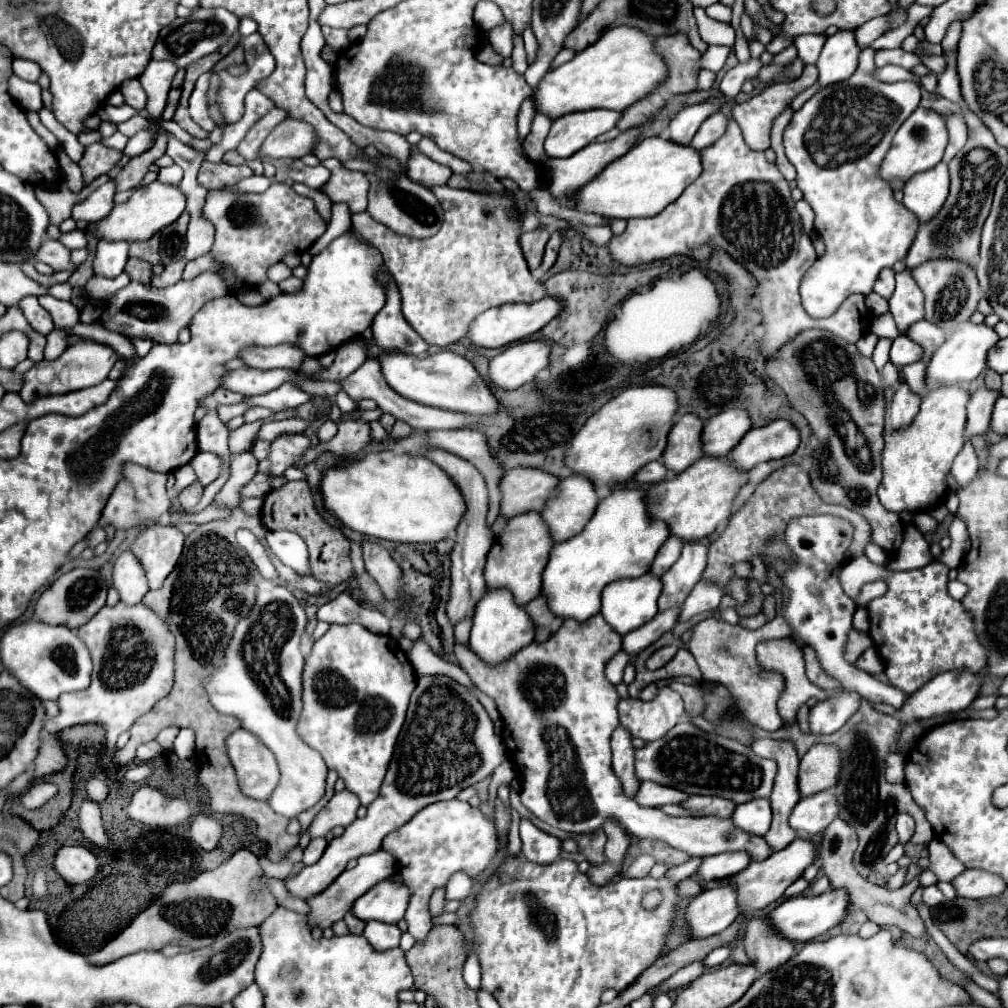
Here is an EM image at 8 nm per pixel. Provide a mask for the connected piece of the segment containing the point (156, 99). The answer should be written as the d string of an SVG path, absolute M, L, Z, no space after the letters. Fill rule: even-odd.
M149 61L147 69L139 77L145 93L147 93L147 111L153 117L161 117L165 103L167 103L167 93L171 89L171 81L177 73L177 65L169 61Z

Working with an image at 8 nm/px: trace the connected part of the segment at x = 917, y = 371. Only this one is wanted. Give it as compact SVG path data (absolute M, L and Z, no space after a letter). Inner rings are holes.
M917 361L917 363L905 365L903 367L903 375L905 375L905 383L911 387L913 393L921 395L927 389L927 383L925 383L925 363Z

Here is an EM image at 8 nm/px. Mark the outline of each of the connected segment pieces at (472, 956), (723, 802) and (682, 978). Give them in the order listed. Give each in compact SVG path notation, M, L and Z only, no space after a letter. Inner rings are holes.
M471 949L465 965L463 965L463 977L465 977L465 983L471 985L473 989L479 989L479 983L481 983L481 965L479 965L479 959L477 959L477 953Z
M691 795L685 799L685 803L679 805L665 805L661 807L669 815L679 815L679 817L705 817L705 815L721 815L721 817L731 817L735 811L737 803L731 799L721 799L721 797L701 797L701 795Z
M695 961L695 963L689 963L687 967L683 967L681 971L677 971L673 977L669 977L663 985L659 985L657 989L659 991L673 991L673 989L677 989L677 987L683 987L685 983L691 983L693 979L697 979L697 975L703 975L705 973L705 965L703 965L703 961Z

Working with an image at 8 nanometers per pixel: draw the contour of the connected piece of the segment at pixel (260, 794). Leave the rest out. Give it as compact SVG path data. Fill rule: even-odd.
M237 729L227 739L227 749L237 771L241 791L253 799L267 801L279 779L279 767L273 753L245 729Z

